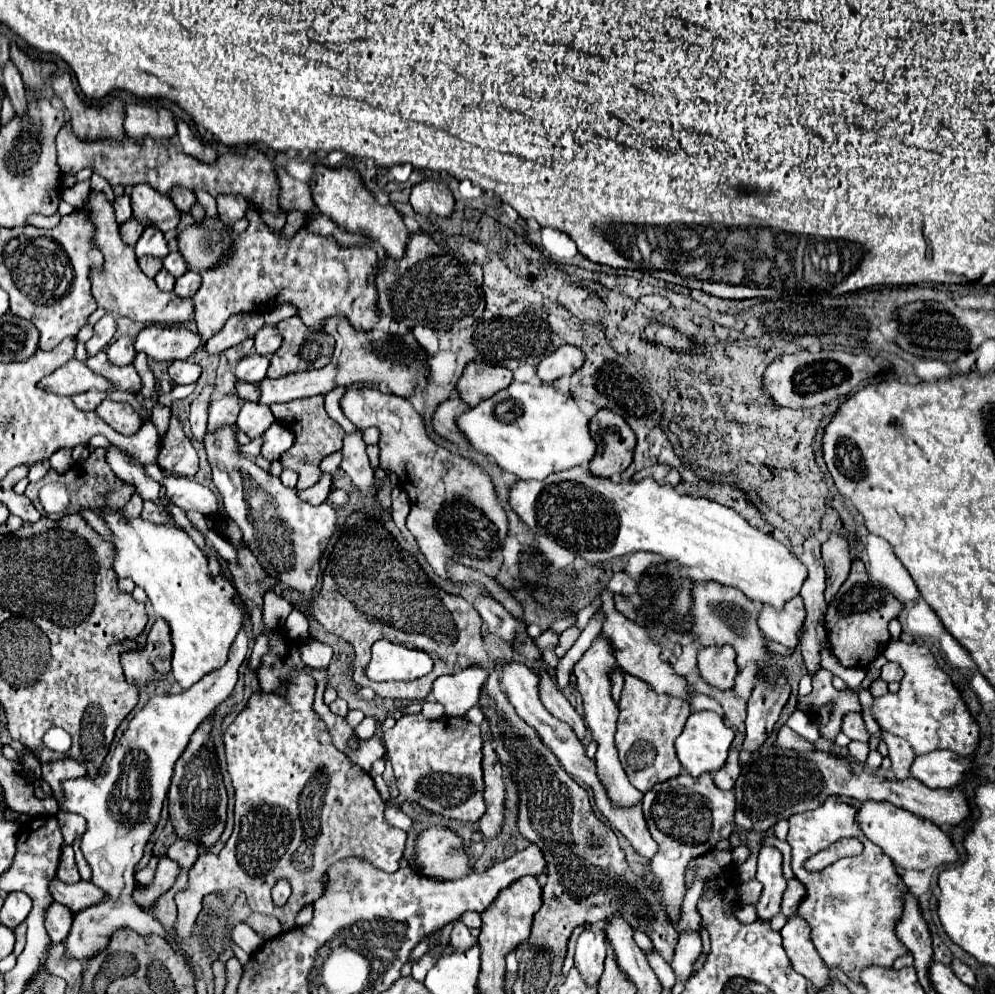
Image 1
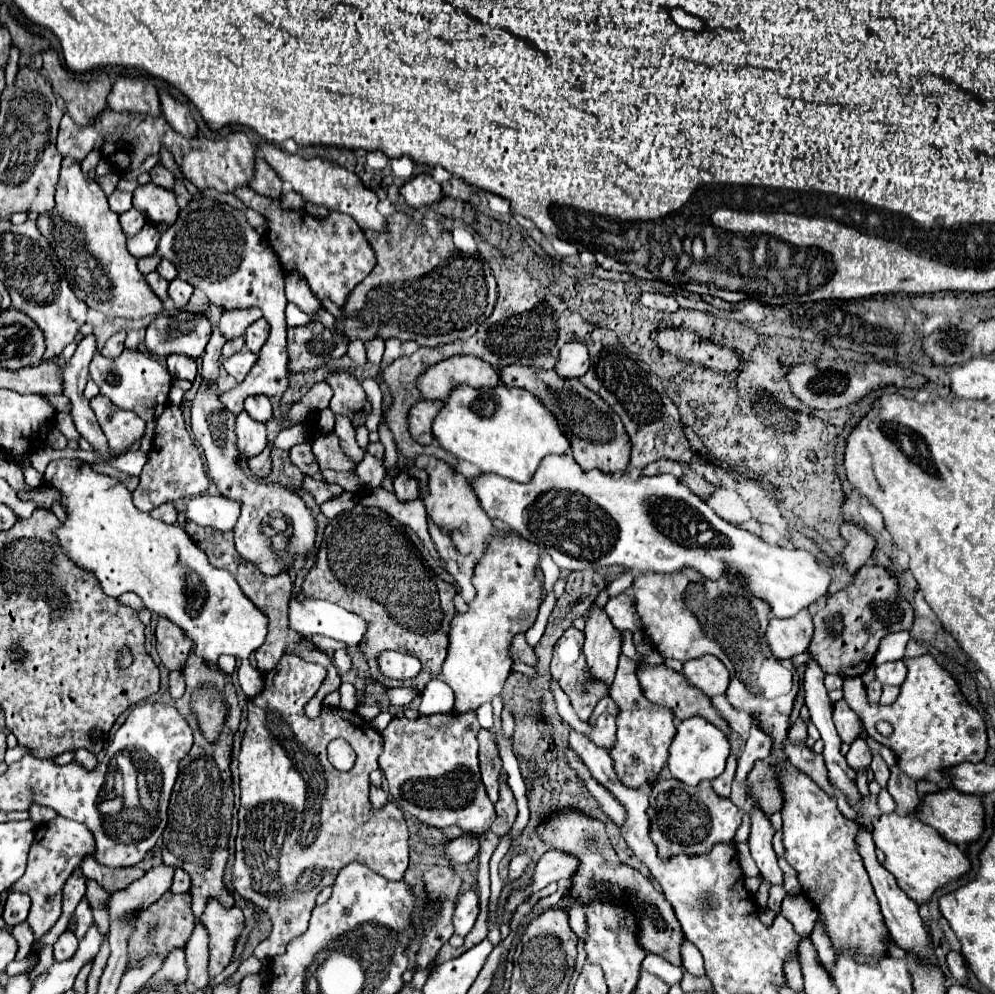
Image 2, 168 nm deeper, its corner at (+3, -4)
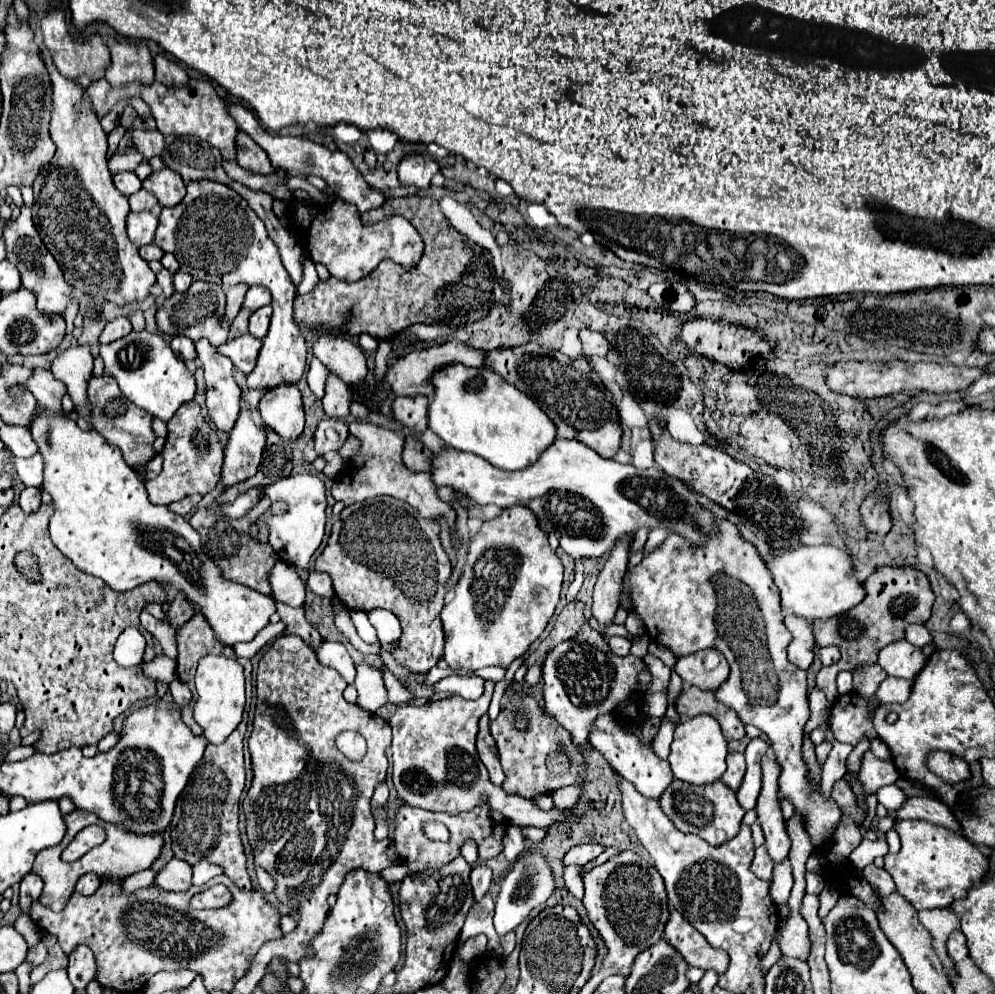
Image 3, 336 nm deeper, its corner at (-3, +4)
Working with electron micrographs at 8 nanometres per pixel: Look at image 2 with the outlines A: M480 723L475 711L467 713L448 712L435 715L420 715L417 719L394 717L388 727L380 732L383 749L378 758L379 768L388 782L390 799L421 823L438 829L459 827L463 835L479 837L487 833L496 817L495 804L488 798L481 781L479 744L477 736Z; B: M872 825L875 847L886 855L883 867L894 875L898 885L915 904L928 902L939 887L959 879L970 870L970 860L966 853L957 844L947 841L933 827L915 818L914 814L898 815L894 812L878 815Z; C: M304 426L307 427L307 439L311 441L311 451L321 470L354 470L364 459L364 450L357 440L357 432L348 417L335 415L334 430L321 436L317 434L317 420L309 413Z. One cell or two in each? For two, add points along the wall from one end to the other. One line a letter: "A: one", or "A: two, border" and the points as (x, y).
A: one
B: one
C: two, border (332, 432), (338, 437), (338, 444), (341, 450), (355, 465)

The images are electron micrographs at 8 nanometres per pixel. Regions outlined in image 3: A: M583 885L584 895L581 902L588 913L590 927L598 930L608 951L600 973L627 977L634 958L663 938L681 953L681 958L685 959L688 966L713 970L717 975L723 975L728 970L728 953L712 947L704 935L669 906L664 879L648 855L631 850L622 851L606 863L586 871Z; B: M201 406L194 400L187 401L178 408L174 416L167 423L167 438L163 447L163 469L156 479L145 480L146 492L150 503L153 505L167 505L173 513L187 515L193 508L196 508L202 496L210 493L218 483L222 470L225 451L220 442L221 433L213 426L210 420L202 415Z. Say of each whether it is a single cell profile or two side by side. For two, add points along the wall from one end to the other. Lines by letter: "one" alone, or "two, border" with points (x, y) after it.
A: two, border (672, 909), (663, 928), (663, 937)
B: two, border (201, 496), (195, 493), (171, 502), (168, 505)

